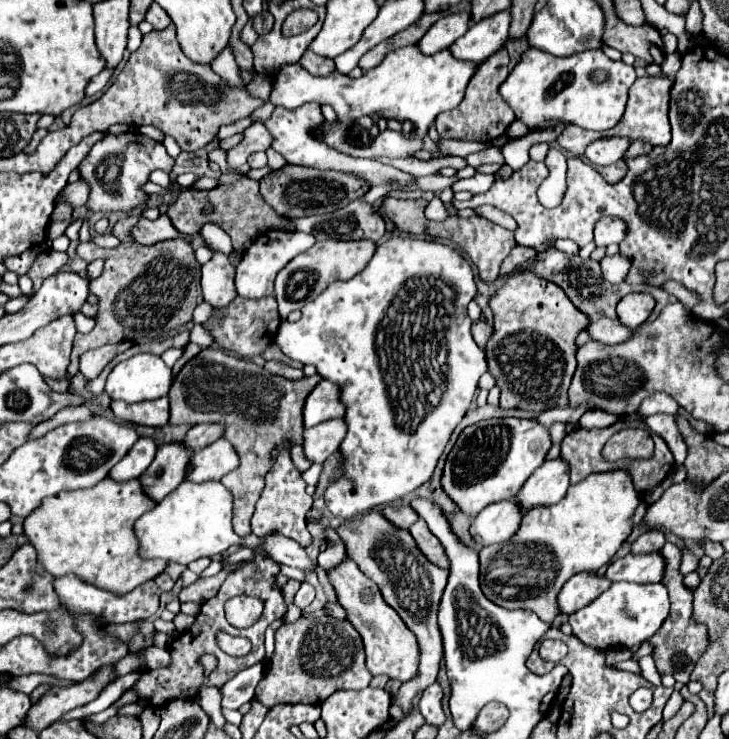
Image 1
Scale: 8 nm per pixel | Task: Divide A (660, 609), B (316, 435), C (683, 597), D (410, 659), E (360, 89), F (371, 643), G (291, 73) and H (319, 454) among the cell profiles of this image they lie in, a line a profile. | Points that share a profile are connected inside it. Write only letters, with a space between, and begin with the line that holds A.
A
B H
C
D F
E G

